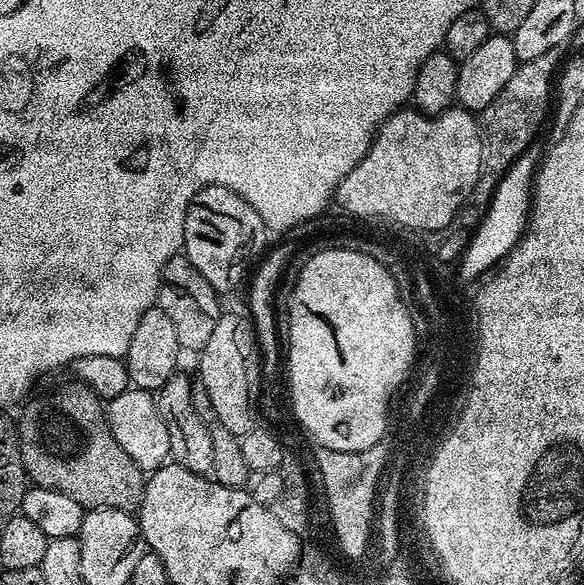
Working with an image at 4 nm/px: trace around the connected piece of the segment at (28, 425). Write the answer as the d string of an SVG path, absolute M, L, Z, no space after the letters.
M73 382L66 383L47 395L38 395L34 400L31 398L25 404L27 407L23 409L22 416L17 416L20 457L27 480L33 486L56 489L56 493L64 493L75 501L80 501L83 509L107 507L137 512L138 506L142 503L147 476L136 465L136 461L132 461L132 457L128 457L128 453L124 453L124 449L116 445L116 437L112 437L110 427L106 424L103 400L94 395L85 383Z

